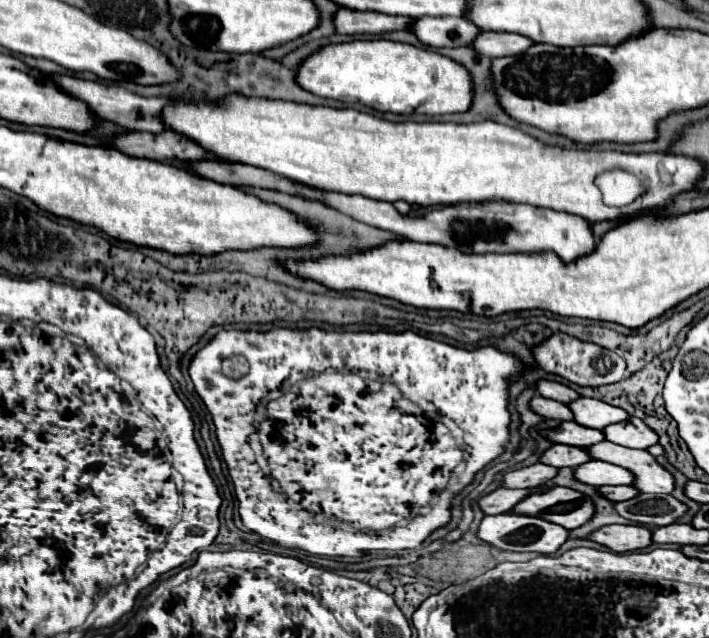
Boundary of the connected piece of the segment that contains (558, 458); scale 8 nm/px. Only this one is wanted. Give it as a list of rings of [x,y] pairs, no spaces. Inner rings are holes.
[[[552,445],[550,449],[546,449],[540,457],[540,463],[544,465],[552,465],[556,469],[560,467],[578,467],[584,461],[588,461],[588,453],[584,453],[584,449],[580,447],[568,447],[568,445]]]

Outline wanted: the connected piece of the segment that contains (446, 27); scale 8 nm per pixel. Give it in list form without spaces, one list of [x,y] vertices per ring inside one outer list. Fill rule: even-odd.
[[[422,17],[412,31],[430,47],[470,47],[482,29],[462,17]]]

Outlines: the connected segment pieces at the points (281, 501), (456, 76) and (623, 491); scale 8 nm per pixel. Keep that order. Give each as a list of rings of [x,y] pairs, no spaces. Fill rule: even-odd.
[[[312,327],[312,328],[309,328],[309,329],[308,329],[308,331],[292,331],[292,329],[272,329],[272,331],[268,331],[268,333],[258,333],[258,331],[220,331],[220,333],[218,333],[218,335],[216,335],[216,337],[214,337],[214,339],[212,339],[212,341],[210,341],[210,343],[208,343],[208,345],[206,345],[206,347],[204,347],[204,349],[202,349],[202,351],[198,351],[198,353],[196,353],[196,357],[194,357],[194,359],[192,359],[192,363],[190,363],[190,377],[192,377],[192,383],[194,383],[194,387],[196,387],[196,393],[198,393],[198,395],[200,395],[200,397],[202,397],[202,401],[204,401],[204,405],[206,405],[206,407],[208,407],[208,411],[210,411],[210,413],[212,413],[212,417],[214,417],[214,425],[216,425],[216,435],[218,435],[218,441],[220,441],[220,445],[222,445],[222,453],[224,453],[224,459],[226,459],[226,463],[228,463],[228,469],[230,469],[230,477],[232,477],[232,481],[234,481],[234,487],[236,487],[236,497],[238,497],[238,501],[240,501],[240,517],[242,517],[242,521],[244,521],[244,525],[246,525],[246,527],[248,527],[248,529],[250,529],[250,531],[254,531],[254,533],[258,533],[258,535],[262,535],[262,537],[266,537],[266,539],[272,539],[272,541],[276,541],[276,543],[280,543],[280,545],[284,545],[284,547],[294,547],[294,549],[304,549],[304,551],[308,551],[308,553],[312,553],[312,555],[322,555],[322,557],[358,557],[358,555],[362,555],[362,553],[364,553],[364,551],[370,551],[370,549],[388,549],[388,551],[402,551],[402,549],[416,549],[416,547],[420,547],[420,545],[422,545],[422,541],[424,541],[424,539],[426,539],[426,537],[428,537],[428,535],[430,535],[430,533],[432,533],[432,531],[434,531],[434,529],[438,529],[438,527],[442,527],[442,525],[446,525],[446,523],[448,523],[448,519],[450,519],[450,511],[448,511],[448,507],[450,507],[450,499],[452,499],[452,498],[453,498],[453,497],[454,497],[454,496],[455,496],[455,495],[456,495],[456,494],[458,494],[458,493],[459,493],[459,492],[460,492],[460,491],[462,491],[462,490],[463,490],[463,489],[464,489],[464,488],[465,488],[465,487],[466,487],[466,486],[468,486],[468,485],[469,485],[469,484],[471,484],[471,483],[472,483],[472,477],[475,477],[475,475],[476,475],[476,474],[477,474],[477,473],[478,473],[478,472],[479,472],[479,471],[480,471],[480,469],[482,469],[482,467],[484,467],[484,463],[486,463],[486,465],[488,465],[488,463],[490,463],[490,461],[492,461],[492,459],[494,459],[494,457],[498,457],[498,455],[500,455],[500,453],[502,453],[502,451],[504,451],[504,447],[506,447],[506,443],[508,443],[508,423],[510,423],[510,415],[508,415],[508,409],[506,409],[506,407],[508,407],[508,377],[512,377],[512,375],[516,375],[516,373],[520,373],[520,371],[522,371],[522,369],[524,369],[524,365],[522,365],[522,363],[520,363],[520,359],[518,359],[518,357],[516,357],[516,355],[510,355],[510,353],[502,353],[502,351],[498,351],[498,349],[494,349],[494,347],[482,347],[482,349],[474,349],[474,351],[466,351],[466,349],[460,349],[460,347],[450,347],[450,345],[444,345],[444,343],[438,343],[438,341],[434,341],[434,339],[420,339],[420,335],[416,335],[416,333],[412,333],[412,331],[404,331],[404,333],[388,333],[388,331],[378,331],[378,333],[346,333],[346,330],[342,330],[342,331],[341,331],[341,330],[337,330],[337,329],[335,329],[335,330],[331,330],[331,331],[325,331],[325,330],[322,330],[322,329],[318,329],[318,328],[316,328],[316,327]],[[226,357],[242,357],[242,359],[244,359],[244,361],[246,361],[246,363],[248,363],[248,373],[246,373],[246,375],[242,375],[242,377],[232,377],[232,375],[226,375],[226,373],[224,373],[224,369],[222,369],[222,363],[224,363],[224,361],[226,361]],[[326,369],[338,369],[338,371],[340,371],[340,369],[350,369],[350,371],[352,371],[352,373],[322,373],[322,371],[326,371]],[[358,371],[370,371],[370,373],[378,373],[378,375],[380,375],[380,377],[384,377],[384,379],[388,379],[388,381],[392,381],[392,383],[394,383],[394,385],[396,385],[396,387],[398,387],[398,389],[400,389],[400,393],[402,393],[402,397],[400,397],[400,393],[396,393],[396,389],[392,389],[392,385],[384,385],[384,381],[380,381],[380,377],[378,377],[378,379],[374,379],[374,381],[366,381],[366,379],[360,379],[360,377],[358,377],[358,375],[356,375],[356,373],[358,373]],[[294,385],[298,385],[298,387],[296,387],[296,389],[292,389],[292,391],[290,391],[290,393],[286,393],[286,395],[282,395],[282,397],[280,397],[280,399],[274,399],[274,401],[266,401],[266,397],[268,397],[268,393],[272,393],[272,391],[278,391],[278,389],[280,389],[280,390],[282,390],[282,388],[283,388],[283,387],[287,387],[287,386],[289,386],[289,387],[290,387],[290,386],[294,386]],[[260,403],[266,403],[266,413],[264,413],[264,417],[262,417],[262,421],[260,421],[260,423],[258,423],[258,427],[256,427],[256,429],[258,429],[258,431],[260,431],[260,437],[262,437],[262,445],[264,445],[264,455],[266,455],[266,457],[268,457],[268,461],[270,461],[270,475],[266,475],[266,473],[262,473],[262,469],[260,469],[260,467],[258,467],[258,465],[256,465],[256,457],[254,457],[254,451],[252,451],[252,449],[250,449],[250,443],[248,443],[248,439],[250,439],[250,425],[256,425],[256,421],[254,421],[254,417],[256,417],[256,409],[258,409],[258,405],[260,405]],[[272,479],[276,479],[276,481],[278,481],[278,483],[280,483],[280,489],[282,489],[282,491],[280,491],[280,495],[278,495],[278,491],[274,491],[274,487],[272,487]],[[316,515],[322,515],[322,517],[324,517],[324,521],[322,521],[322,519],[320,519],[320,521],[316,521]]]
[[[352,41],[328,45],[310,55],[298,69],[302,89],[344,103],[362,103],[376,111],[446,115],[466,113],[474,101],[474,85],[468,69],[436,51],[396,41]]]
[[[598,487],[598,493],[610,501],[626,501],[626,499],[632,499],[636,497],[636,489],[632,487]]]

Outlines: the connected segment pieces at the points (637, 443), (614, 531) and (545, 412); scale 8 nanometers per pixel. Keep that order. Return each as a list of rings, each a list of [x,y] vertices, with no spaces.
[[[628,417],[626,421],[612,423],[604,427],[602,433],[606,441],[630,449],[648,449],[658,441],[658,435],[652,429],[646,429],[646,425],[636,417]]]
[[[606,525],[604,529],[590,533],[588,539],[608,547],[614,553],[636,551],[652,545],[650,529],[640,525]]]
[[[540,395],[530,399],[530,411],[544,419],[558,419],[558,421],[568,421],[572,419],[572,413],[568,413],[568,407],[564,403],[556,403],[552,399],[544,399]]]

